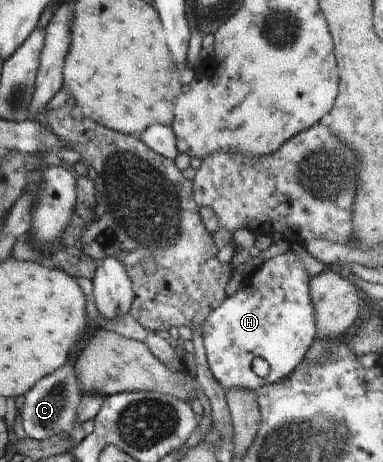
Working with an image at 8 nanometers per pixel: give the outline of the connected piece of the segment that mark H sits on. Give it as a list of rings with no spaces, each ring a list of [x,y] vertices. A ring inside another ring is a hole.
[[[292,250],[283,255],[272,255],[242,279],[242,287],[205,318],[202,325],[202,343],[212,376],[228,389],[246,389],[255,392],[258,387],[282,381],[307,356],[308,349],[318,337],[314,323],[314,305],[310,301],[310,275],[304,269],[302,259]],[[260,357],[268,363],[270,371],[266,377],[257,377],[252,371],[252,361]]]

